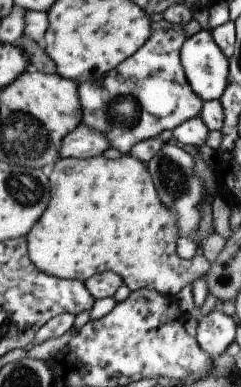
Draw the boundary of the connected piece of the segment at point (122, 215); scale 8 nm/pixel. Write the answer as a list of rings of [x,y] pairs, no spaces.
[[[61,157],[53,164],[48,187],[51,198],[24,236],[27,256],[39,272],[83,283],[94,274],[111,271],[122,278],[122,284],[130,291],[149,289],[170,297],[175,296],[186,284],[201,279],[210,267],[203,255],[195,254],[190,259],[182,259],[175,253],[175,241],[179,237],[175,215],[162,205],[149,171],[135,157]]]

